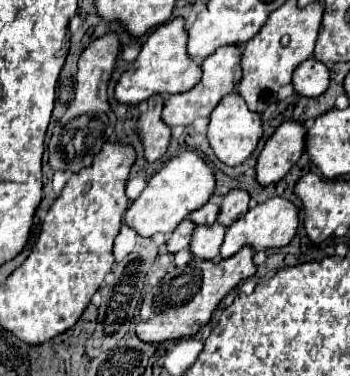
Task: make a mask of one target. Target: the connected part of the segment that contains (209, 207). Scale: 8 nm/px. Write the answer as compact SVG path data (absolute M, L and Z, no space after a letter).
M210 201L204 207L200 207L198 211L192 211L188 215L188 219L192 219L196 225L212 225L218 221L218 213L220 213L220 207Z

